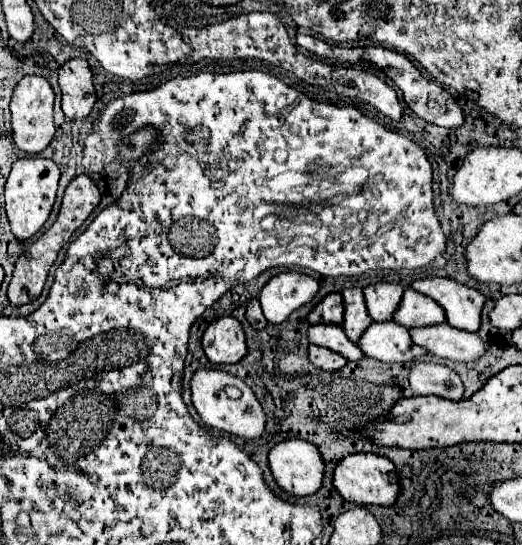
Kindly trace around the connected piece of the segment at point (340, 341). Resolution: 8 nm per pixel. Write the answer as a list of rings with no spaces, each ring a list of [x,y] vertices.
[[[312,325],[308,329],[308,339],[314,345],[320,345],[320,347],[326,347],[330,351],[344,355],[348,361],[358,361],[364,357],[362,349],[346,337],[340,325]]]

